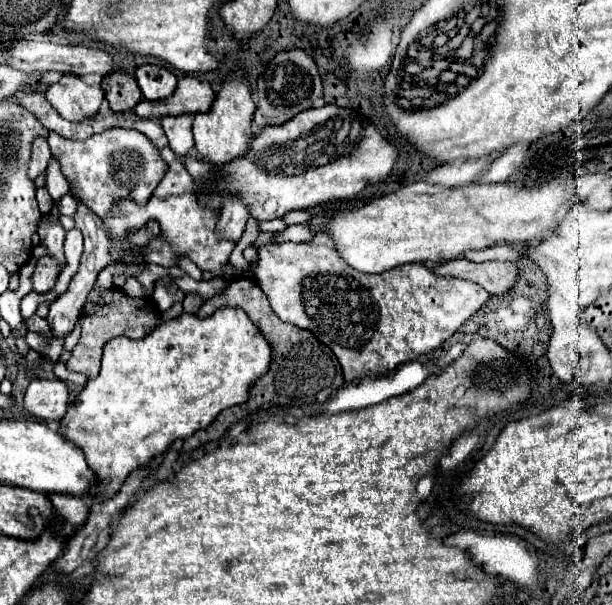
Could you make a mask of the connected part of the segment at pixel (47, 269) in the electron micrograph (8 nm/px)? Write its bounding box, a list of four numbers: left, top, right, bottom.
[31,256,61,294]

